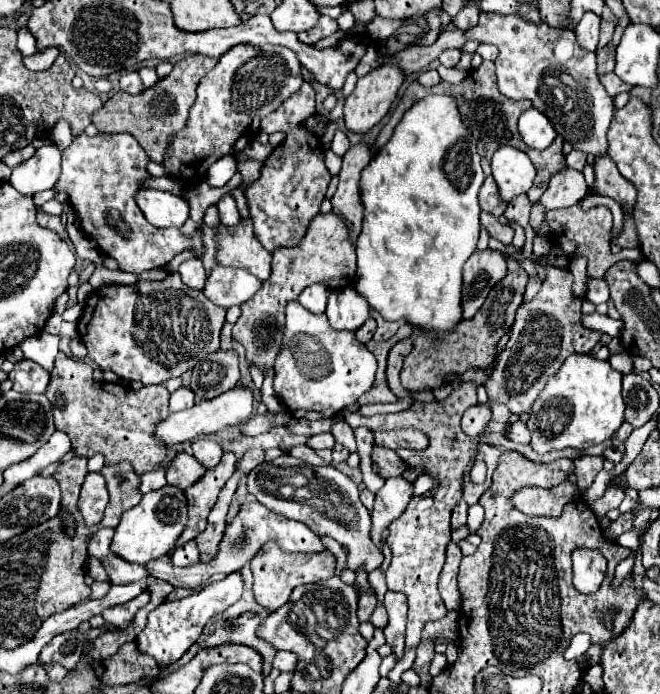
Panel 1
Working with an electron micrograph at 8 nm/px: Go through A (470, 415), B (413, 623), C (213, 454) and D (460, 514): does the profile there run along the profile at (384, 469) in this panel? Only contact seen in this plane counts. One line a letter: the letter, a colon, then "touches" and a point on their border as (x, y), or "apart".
A: apart
B: touches (401, 458)
C: apart
D: apart

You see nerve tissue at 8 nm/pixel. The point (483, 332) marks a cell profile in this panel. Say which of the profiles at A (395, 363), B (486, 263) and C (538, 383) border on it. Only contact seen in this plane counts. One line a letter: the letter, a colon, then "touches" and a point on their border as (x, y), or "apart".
A: touches (402, 365)
B: touches (490, 289)
C: touches (514, 317)

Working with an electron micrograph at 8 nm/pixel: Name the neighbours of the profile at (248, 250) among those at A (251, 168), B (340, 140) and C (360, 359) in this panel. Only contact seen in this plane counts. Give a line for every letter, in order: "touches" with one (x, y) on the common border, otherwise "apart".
A: apart
B: apart
C: apart

